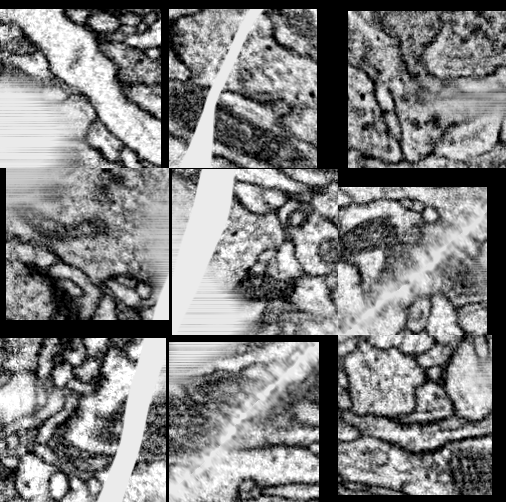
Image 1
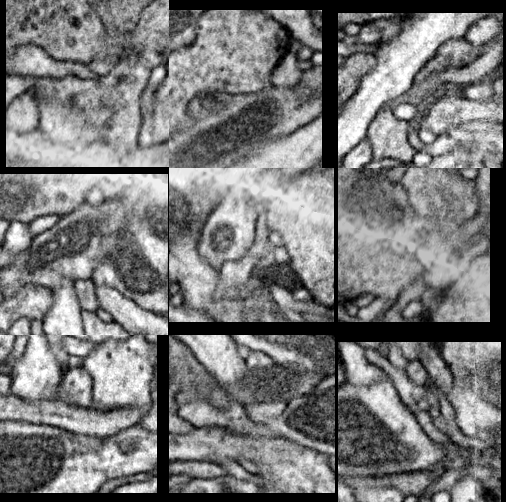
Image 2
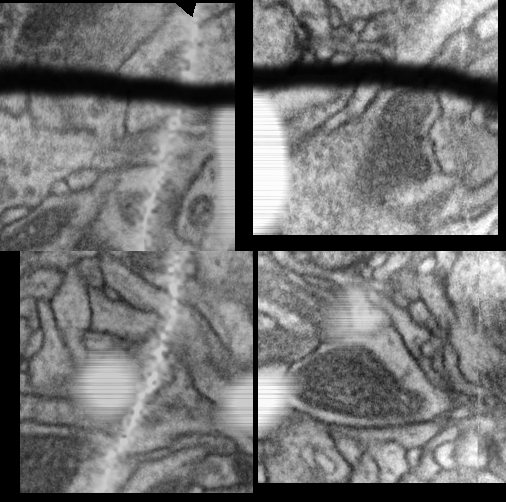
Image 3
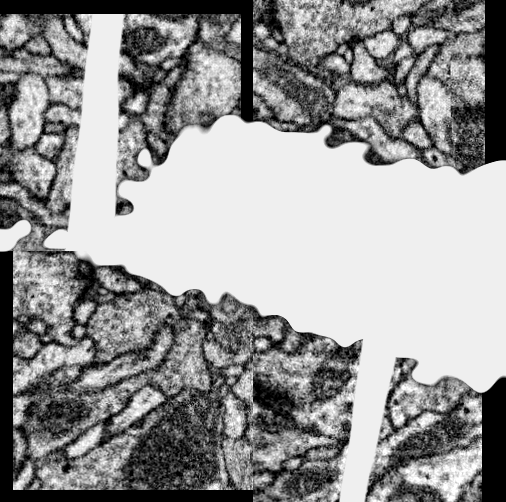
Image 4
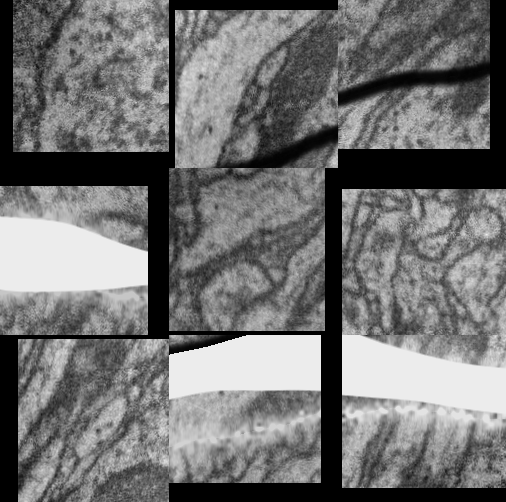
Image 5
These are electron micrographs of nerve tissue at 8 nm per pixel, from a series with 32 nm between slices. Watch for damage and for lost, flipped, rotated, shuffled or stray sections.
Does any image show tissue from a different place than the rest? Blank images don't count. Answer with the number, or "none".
5

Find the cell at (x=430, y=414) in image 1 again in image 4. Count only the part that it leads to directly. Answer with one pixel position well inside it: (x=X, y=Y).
(x=49, y=145)

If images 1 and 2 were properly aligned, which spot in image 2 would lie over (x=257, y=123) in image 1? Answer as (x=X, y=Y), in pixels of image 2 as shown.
(x=220, y=120)

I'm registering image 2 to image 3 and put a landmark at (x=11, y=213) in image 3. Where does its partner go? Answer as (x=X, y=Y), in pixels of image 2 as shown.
(x=43, y=220)

